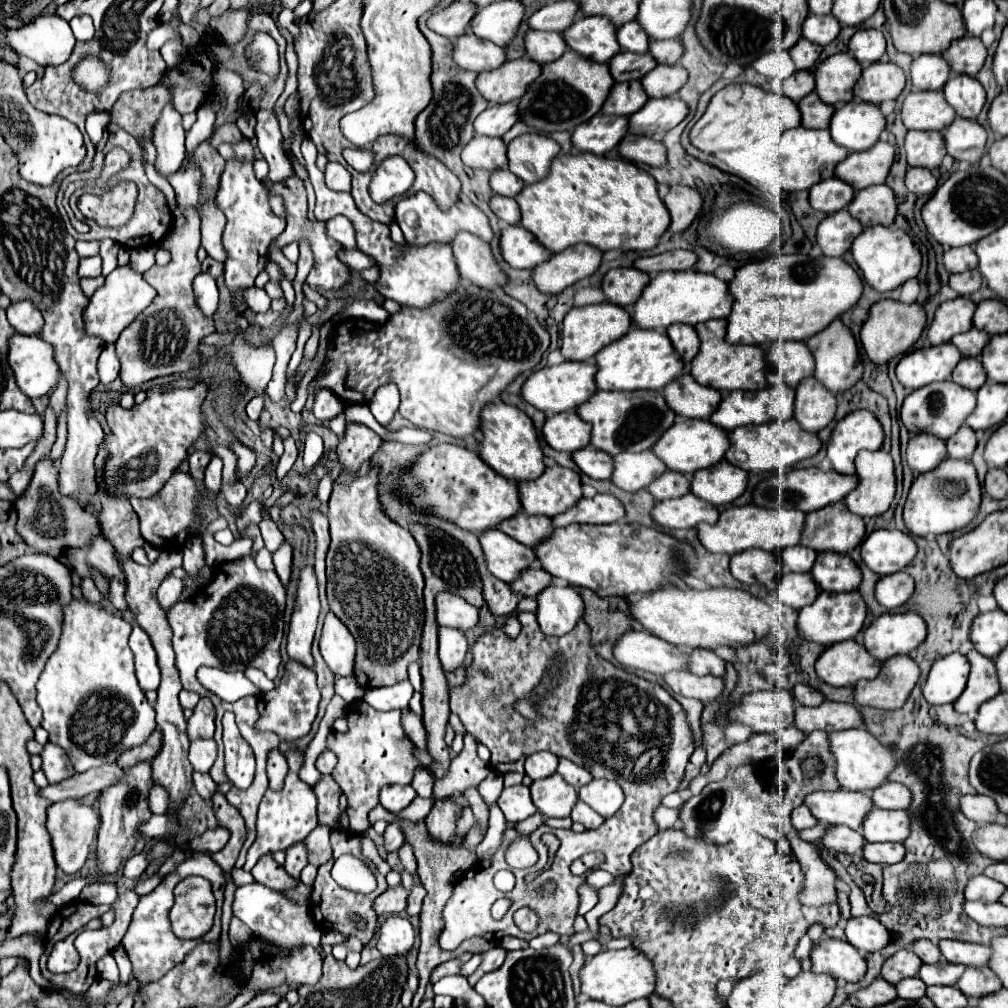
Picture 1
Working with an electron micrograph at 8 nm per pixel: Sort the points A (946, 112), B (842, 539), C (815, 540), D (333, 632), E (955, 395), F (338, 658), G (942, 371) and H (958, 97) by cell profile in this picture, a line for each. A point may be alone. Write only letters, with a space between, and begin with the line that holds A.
A
B C
D F
E
G
H

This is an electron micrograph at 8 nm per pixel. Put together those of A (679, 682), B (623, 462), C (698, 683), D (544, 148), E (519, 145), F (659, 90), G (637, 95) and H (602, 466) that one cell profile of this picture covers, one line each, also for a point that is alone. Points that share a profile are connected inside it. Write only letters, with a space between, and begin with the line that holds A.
A C
B
D E
F
G
H

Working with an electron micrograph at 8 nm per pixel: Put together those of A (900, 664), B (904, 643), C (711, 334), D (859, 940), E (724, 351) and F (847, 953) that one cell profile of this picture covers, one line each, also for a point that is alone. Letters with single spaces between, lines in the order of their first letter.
A
B
C E
D
F

